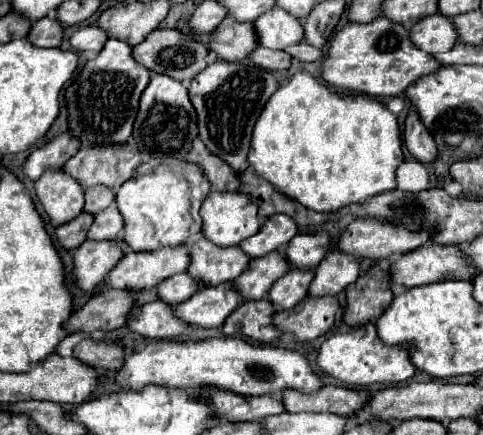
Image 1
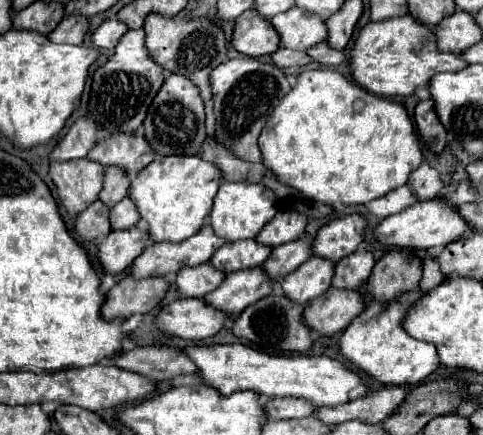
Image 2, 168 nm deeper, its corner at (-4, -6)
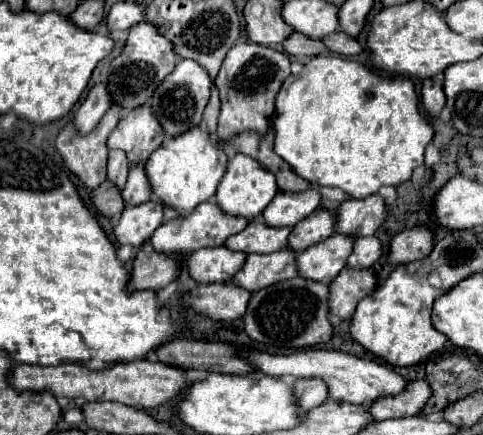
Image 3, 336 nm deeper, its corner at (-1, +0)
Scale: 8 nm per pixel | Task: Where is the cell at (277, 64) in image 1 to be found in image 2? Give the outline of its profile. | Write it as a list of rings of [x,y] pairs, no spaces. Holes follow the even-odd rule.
[[[278,48],[272,54],[272,60],[280,68],[292,68],[292,66],[306,66],[312,62],[312,58],[306,52],[300,50],[288,50],[288,48]]]

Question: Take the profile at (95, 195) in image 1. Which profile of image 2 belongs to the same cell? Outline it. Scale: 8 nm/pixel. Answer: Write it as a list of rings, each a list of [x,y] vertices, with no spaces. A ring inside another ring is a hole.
[[[110,166],[106,168],[104,174],[104,188],[100,192],[100,200],[106,202],[106,206],[116,206],[130,188],[130,176],[126,174],[126,170],[122,166]]]

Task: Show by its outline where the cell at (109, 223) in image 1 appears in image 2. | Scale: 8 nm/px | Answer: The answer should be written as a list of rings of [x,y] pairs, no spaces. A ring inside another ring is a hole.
[[[126,196],[124,200],[120,200],[112,210],[110,210],[110,224],[112,230],[126,230],[130,226],[136,226],[136,222],[140,220],[138,208],[134,206],[134,202]]]

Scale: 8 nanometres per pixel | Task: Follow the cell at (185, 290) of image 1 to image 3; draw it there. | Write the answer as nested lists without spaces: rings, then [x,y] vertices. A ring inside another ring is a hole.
[[[225,246],[203,248],[187,258],[187,270],[189,276],[199,284],[227,282],[243,266],[243,260],[243,252],[231,252]]]

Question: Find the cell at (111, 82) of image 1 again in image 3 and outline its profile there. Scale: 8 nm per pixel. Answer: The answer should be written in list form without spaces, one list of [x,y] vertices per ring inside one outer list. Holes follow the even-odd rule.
[[[139,22],[129,28],[129,38],[125,42],[123,52],[113,58],[107,78],[107,90],[113,104],[119,104],[121,108],[137,108],[149,102],[155,88],[163,82],[167,74],[173,72],[179,56],[175,56],[173,46],[167,38],[163,38],[155,26],[149,22]]]

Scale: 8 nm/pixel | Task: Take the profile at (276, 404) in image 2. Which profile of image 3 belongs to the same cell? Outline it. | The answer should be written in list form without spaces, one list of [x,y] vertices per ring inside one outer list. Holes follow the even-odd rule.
[[[319,378],[297,380],[293,388],[295,388],[295,396],[299,400],[299,408],[303,408],[303,410],[311,410],[311,408],[323,404],[327,398],[327,386]]]

